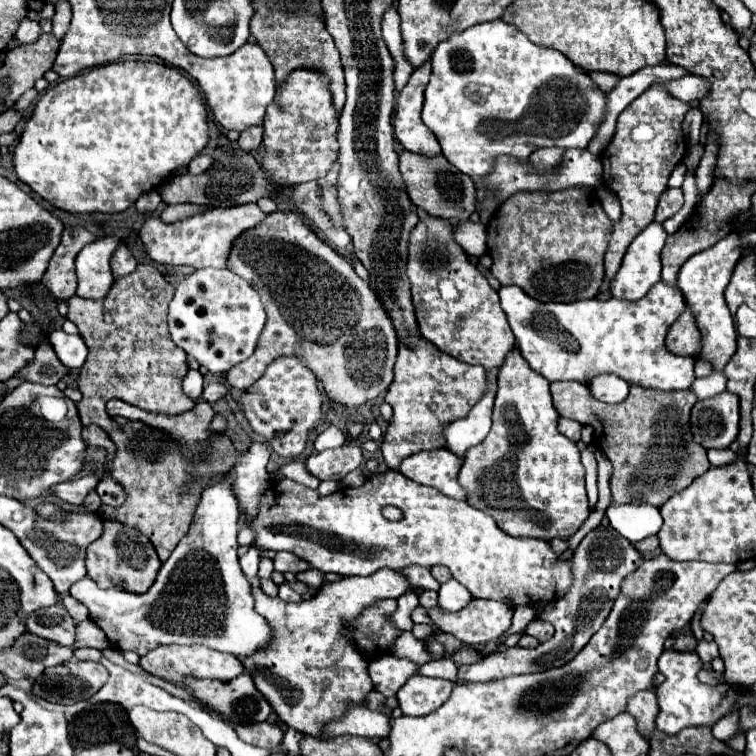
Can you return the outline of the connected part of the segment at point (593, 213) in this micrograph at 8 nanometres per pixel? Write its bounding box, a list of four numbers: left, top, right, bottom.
[488,189,612,303]

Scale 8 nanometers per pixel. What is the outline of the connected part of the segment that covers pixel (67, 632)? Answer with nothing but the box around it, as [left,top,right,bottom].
[26,605,76,647]

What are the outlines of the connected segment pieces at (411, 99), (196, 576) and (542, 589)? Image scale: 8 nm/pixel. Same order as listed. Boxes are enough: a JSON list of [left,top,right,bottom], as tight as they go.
[[392,61,440,157],[70,479,274,659],[250,469,572,607]]

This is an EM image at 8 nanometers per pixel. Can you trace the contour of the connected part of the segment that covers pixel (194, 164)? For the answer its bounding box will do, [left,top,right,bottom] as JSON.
[188,155,212,175]

